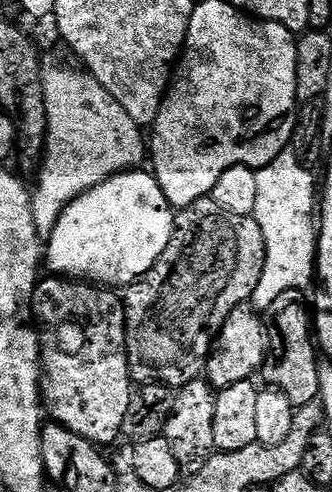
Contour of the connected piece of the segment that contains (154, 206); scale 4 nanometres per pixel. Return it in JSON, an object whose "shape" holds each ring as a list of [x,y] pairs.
{"shape":[[[128,171],[118,173],[97,187],[85,191],[57,219],[53,231],[45,241],[45,265],[55,273],[68,273],[71,277],[84,277],[84,282],[94,283],[99,287],[126,287],[134,281],[146,278],[154,269],[159,256],[169,247],[169,239],[175,230],[176,210],[172,209],[165,191],[161,191],[159,180],[154,172]]]}

